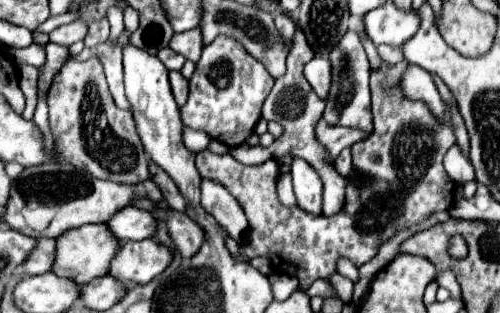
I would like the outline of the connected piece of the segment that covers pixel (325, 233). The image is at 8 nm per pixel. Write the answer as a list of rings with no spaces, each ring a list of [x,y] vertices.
[[[398,64],[394,68],[384,66],[380,72],[372,72],[370,90],[372,90],[372,114],[374,114],[374,130],[368,140],[356,142],[352,146],[352,174],[346,180],[346,206],[334,216],[314,216],[304,212],[302,208],[286,208],[278,202],[276,196],[276,178],[278,178],[278,162],[268,160],[258,166],[244,166],[234,160],[230,154],[214,154],[204,150],[196,154],[196,168],[202,178],[220,182],[242,206],[248,218],[248,236],[242,252],[248,258],[266,256],[274,268],[274,272],[282,272],[288,276],[296,276],[300,280],[300,288],[308,288],[316,278],[328,276],[328,272],[336,270],[336,258],[346,256],[354,266],[362,266],[370,262],[380,246],[396,236],[398,232],[412,228],[414,224],[424,222],[438,210],[448,210],[455,200],[455,183],[442,166],[442,158],[450,146],[454,146],[452,128],[436,124],[436,118],[424,108],[420,102],[410,102],[404,98],[392,96],[394,82],[400,80],[400,72],[406,64]]]

